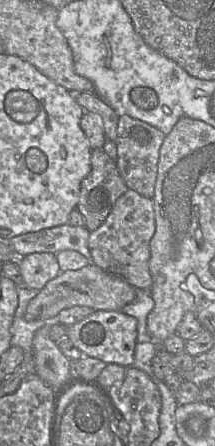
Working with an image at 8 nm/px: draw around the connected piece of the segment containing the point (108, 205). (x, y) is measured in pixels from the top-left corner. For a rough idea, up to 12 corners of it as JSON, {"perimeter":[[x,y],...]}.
{"perimeter":[[91,151],[76,209],[92,232],[128,190],[117,161]]}

